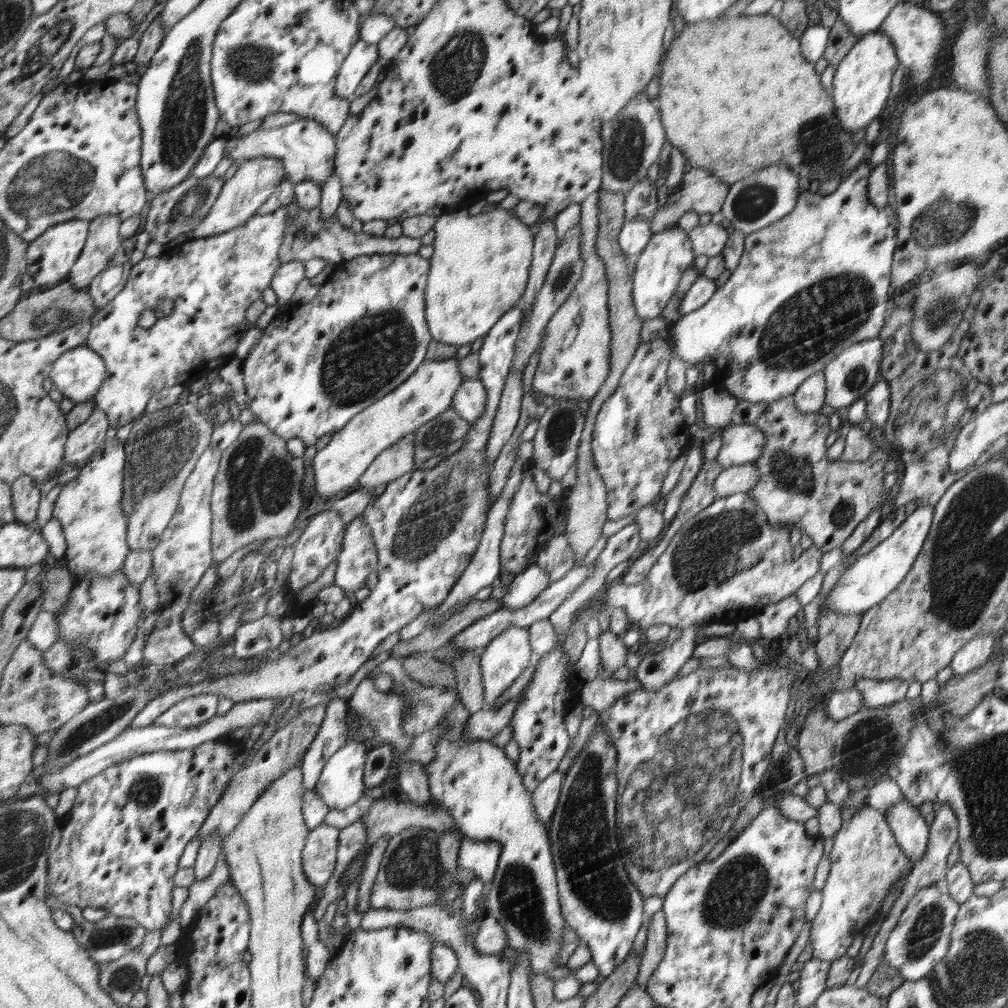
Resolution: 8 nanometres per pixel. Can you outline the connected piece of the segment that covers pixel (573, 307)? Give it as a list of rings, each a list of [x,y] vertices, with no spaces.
[[[588,195],[583,200],[584,203],[584,224],[580,226],[580,250],[584,259],[584,268],[580,280],[576,283],[574,290],[566,299],[566,302],[552,315],[545,328],[545,335],[541,343],[538,365],[532,378],[532,390],[536,394],[552,396],[559,400],[571,400],[575,398],[585,398],[588,402],[595,395],[595,392],[603,387],[603,382],[610,374],[610,343],[611,328],[609,325],[609,308],[607,305],[608,284],[606,264],[599,255],[596,246],[596,236],[598,236],[598,195]]]

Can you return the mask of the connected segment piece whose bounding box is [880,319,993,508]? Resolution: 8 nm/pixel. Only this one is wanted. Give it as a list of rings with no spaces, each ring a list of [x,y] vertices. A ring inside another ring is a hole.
[[[968,319],[961,320],[950,342],[934,352],[922,352],[911,342],[909,325],[899,327],[892,335],[884,339],[880,377],[888,382],[888,387],[891,390],[891,403],[888,418],[881,431],[885,434],[888,441],[895,443],[899,450],[900,460],[904,460],[904,478],[902,478],[901,489],[898,490],[899,493],[895,499],[897,508],[913,500],[917,500],[917,508],[925,506],[933,507],[951,484],[954,484],[959,478],[968,474],[969,470],[967,468],[958,472],[952,472],[949,469],[949,454],[952,452],[956,439],[954,434],[958,428],[970,422],[972,418],[975,418],[984,409],[992,406],[991,392],[993,388],[971,377],[968,380],[957,381],[950,371],[938,369],[938,362],[940,362],[940,356],[944,354],[946,360],[952,360],[953,358],[951,366],[954,372],[964,365],[962,358],[957,355],[957,350],[962,339],[969,331],[970,323],[971,321]]]

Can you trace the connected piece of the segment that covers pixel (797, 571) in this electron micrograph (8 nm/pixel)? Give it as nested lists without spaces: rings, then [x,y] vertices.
[[[745,492],[714,499],[714,502],[685,522],[666,550],[660,554],[654,566],[642,582],[624,585],[622,581],[616,586],[604,584],[596,596],[584,604],[576,618],[586,610],[600,608],[598,615],[606,611],[612,614],[618,608],[622,610],[635,628],[642,632],[654,625],[668,625],[671,628],[695,627],[696,624],[710,626],[714,624],[734,624],[763,615],[764,609],[774,602],[795,595],[798,588],[819,572],[824,552],[811,546],[800,558],[792,558],[790,546],[790,528],[771,525],[766,513],[757,507],[755,500]]]

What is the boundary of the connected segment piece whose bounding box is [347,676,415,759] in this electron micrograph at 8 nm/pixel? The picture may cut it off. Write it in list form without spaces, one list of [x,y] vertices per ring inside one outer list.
[[[366,676],[347,701],[350,710],[360,713],[370,722],[375,732],[375,746],[392,745],[397,754],[395,759],[398,759],[398,754],[403,754],[415,737],[405,735],[401,728],[403,696],[404,693],[396,694],[391,689],[384,692],[376,690],[374,683]]]

